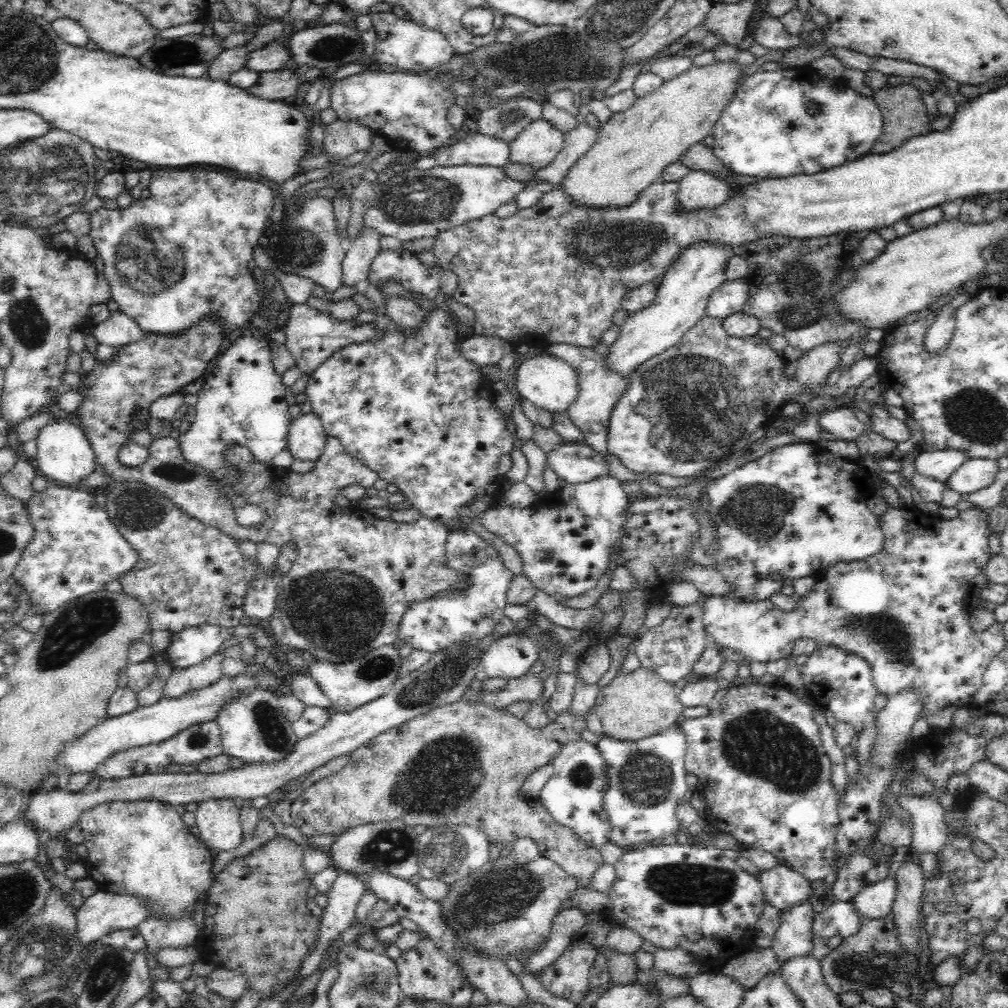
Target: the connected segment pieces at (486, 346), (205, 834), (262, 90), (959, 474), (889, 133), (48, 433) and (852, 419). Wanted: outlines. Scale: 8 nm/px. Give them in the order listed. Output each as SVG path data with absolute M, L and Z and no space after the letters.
M476 335L465 339L464 343L458 344L460 355L481 367L486 364L496 364L505 354L514 352L514 348L502 338Z
M231 798L208 799L197 803L195 831L215 850L232 850L243 840L239 808Z
M290 71L264 72L259 74L258 83L248 89L248 92L268 102L280 101L291 99L293 95L296 95L299 85Z
M967 459L962 466L952 472L944 483L954 493L972 494L976 490L982 490L990 486L998 474L998 463L990 459Z
M910 84L887 86L874 92L871 100L878 106L883 116L883 130L874 142L870 152L884 154L898 148L910 138L930 133L931 127L927 120L927 109L920 99L921 92Z
M66 417L51 419L42 427L35 441L37 457L33 463L42 470L42 476L48 476L58 484L66 484L67 487L68 484L76 484L90 472L94 472L94 451L88 443L88 438L84 437L83 430L79 426L72 424Z
M837 407L828 411L820 418L820 428L838 436L840 440L856 442L857 438L862 434L871 430L870 425L866 425L852 413L849 407Z

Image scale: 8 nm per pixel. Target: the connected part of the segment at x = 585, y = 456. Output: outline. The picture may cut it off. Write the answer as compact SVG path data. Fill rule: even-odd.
M563 441L546 453L547 466L568 484L590 482L608 473L604 457L584 441Z

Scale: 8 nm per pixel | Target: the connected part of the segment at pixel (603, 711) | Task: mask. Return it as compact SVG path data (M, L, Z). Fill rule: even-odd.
M642 667L630 674L618 674L597 694L594 711L601 721L603 734L620 740L637 741L666 730L684 712L673 685Z

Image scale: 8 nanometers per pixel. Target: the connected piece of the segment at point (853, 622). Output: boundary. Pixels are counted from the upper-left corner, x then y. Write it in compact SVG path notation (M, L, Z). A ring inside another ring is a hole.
M888 508L888 512L878 518L885 535L880 552L870 558L854 562L840 562L830 566L828 572L811 588L810 592L799 597L794 612L782 612L770 603L770 600L736 602L734 598L710 595L703 602L703 620L705 631L712 641L740 652L744 658L756 662L770 662L788 657L792 652L794 640L810 638L818 646L835 646L863 658L870 668L873 686L876 692L886 698L904 690L915 690L918 701L922 703L920 718L926 717L938 709L959 708L975 701L981 686L984 686L984 672L989 662L1000 654L1005 647L1003 625L996 623L980 633L970 627L969 604L974 587L972 579L985 572L993 555L989 548L987 512L979 508L959 511L954 520L936 524L934 528L920 528L916 522L906 520L906 510ZM858 570L880 572L882 580L888 584L888 602L882 612L870 616L868 622L852 618L838 600L832 596L832 582L840 582L844 574Z

